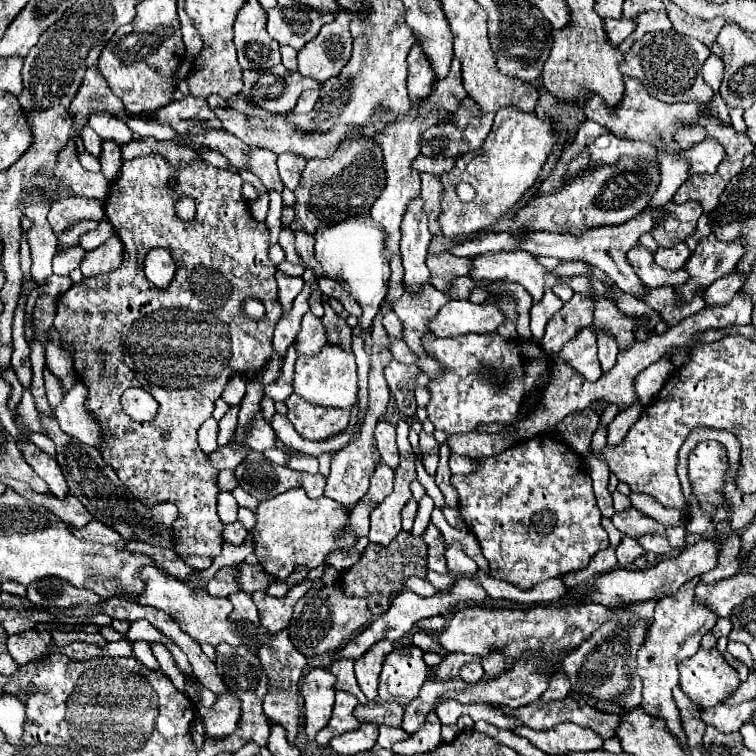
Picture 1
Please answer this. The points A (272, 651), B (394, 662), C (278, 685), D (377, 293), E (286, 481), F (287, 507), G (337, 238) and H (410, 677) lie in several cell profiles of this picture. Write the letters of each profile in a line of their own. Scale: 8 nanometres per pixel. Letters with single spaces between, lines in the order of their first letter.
A C
B H
D G
E
F

